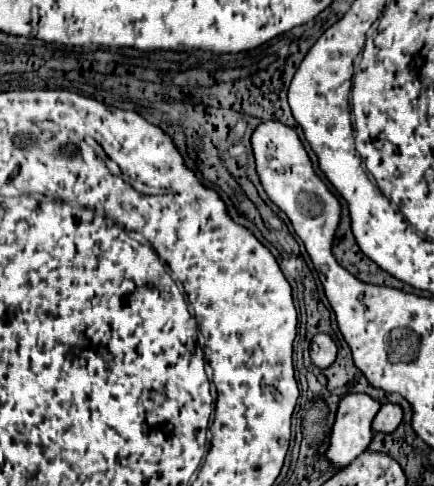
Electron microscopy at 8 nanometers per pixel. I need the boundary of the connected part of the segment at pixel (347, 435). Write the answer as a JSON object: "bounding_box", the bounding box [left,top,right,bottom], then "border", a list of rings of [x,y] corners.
{"bounding_box":[326,394,380,466],"border":[[[348,394],[340,400],[326,456],[334,466],[348,466],[372,442],[372,422],[380,404],[368,394]]]}

